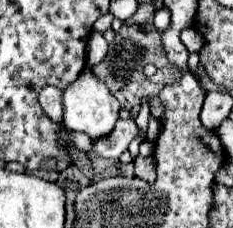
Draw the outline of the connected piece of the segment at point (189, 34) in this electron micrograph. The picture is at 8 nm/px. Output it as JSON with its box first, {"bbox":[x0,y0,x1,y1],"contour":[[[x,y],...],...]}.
{"bbox":[181,29,203,53],"contour":[[[185,29],[185,31],[181,31],[181,41],[185,43],[185,47],[187,47],[191,53],[197,53],[197,51],[201,49],[201,45],[203,45],[203,39],[201,39],[201,35],[199,35],[195,29]]]}

